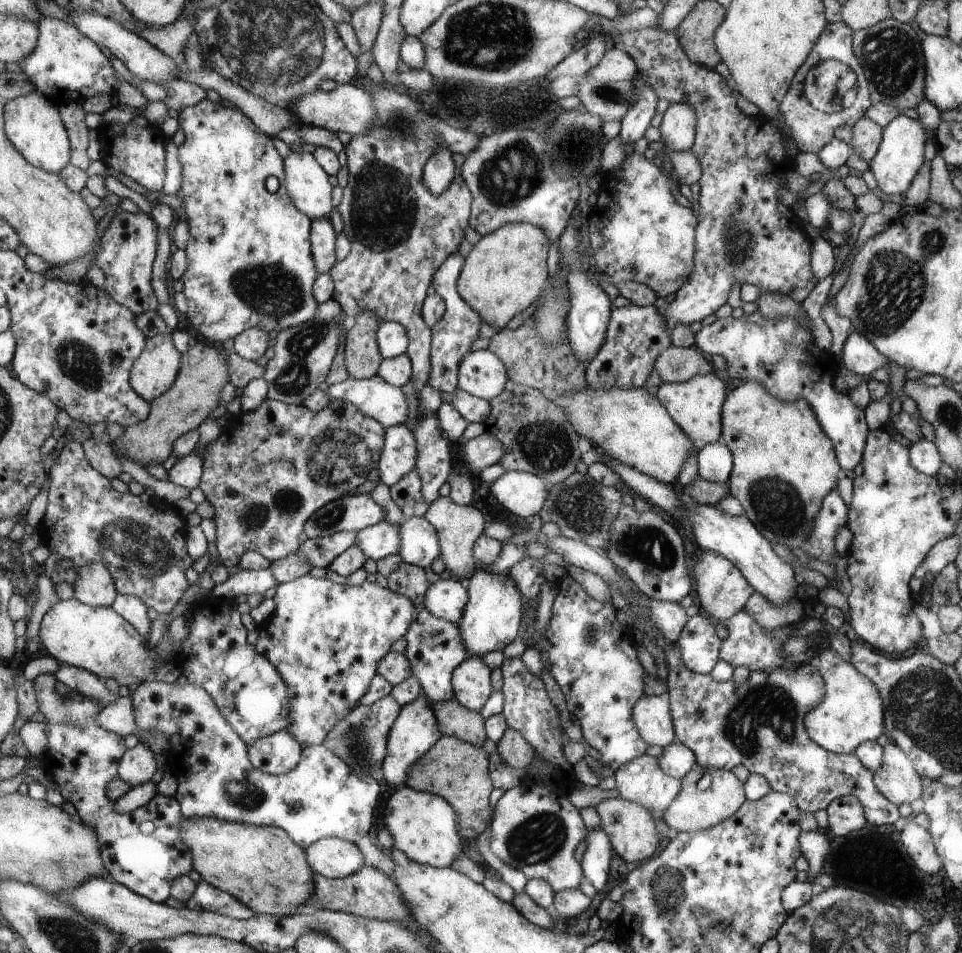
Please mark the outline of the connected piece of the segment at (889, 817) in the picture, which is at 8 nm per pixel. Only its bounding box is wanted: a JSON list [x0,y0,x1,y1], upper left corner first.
[666,642,900,826]

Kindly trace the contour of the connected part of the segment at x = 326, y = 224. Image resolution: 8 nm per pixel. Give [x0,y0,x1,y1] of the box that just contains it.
[310,218,337,274]

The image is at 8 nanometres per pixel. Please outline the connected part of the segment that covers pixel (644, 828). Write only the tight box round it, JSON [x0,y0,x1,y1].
[594,797,660,864]

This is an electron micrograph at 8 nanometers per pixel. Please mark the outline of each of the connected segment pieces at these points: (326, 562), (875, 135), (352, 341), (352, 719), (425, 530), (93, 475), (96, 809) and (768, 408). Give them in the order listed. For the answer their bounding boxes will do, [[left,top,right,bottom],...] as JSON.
[[301,530,358,568],[850,116,884,163],[344,310,384,379],[324,694,400,782],[398,517,441,570],[41,441,192,615],[33,673,193,903],[719,380,838,550]]

